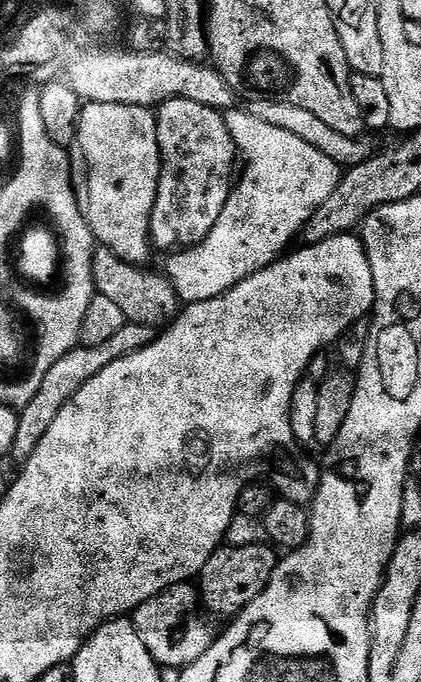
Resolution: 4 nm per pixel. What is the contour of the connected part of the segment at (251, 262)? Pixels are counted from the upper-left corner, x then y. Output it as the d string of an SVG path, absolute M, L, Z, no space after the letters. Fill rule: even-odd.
M229 111L224 118L242 161L242 175L226 210L201 244L167 257L166 275L185 305L218 298L238 282L276 263L283 248L303 233L308 220L340 184L341 165L326 154L302 142L290 130L270 126L255 111L238 111Z

